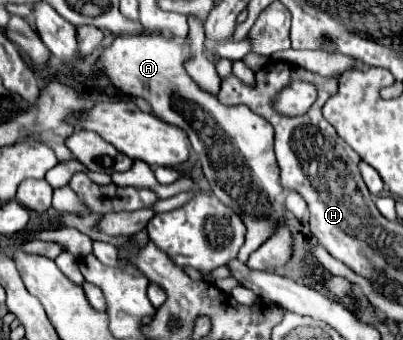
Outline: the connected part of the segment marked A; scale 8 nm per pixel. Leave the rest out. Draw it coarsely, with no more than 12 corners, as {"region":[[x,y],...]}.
{"region":[[162,32],[120,34],[98,62],[188,134],[248,256],[282,220],[274,128],[224,106]]}

